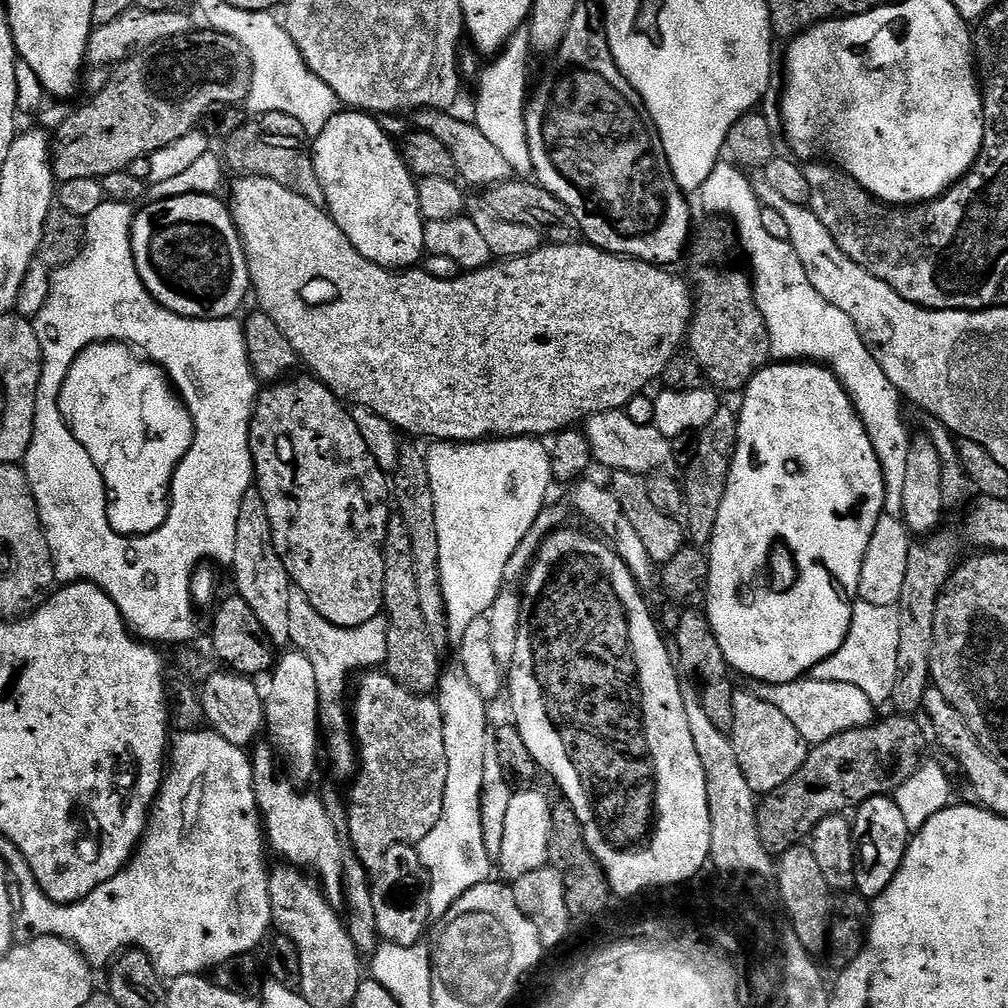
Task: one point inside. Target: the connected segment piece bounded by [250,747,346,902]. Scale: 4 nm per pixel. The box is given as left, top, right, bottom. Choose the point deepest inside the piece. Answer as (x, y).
(299, 829)

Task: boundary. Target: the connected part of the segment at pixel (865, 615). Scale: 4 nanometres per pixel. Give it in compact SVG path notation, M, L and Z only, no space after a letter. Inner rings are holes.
M858 600L853 603L851 624L842 646L822 661L822 681L858 686L871 703L887 699L888 689L896 680L895 650L898 648L899 613L888 607Z

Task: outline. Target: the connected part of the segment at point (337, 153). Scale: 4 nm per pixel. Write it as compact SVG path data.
M364 110L337 111L330 122L326 122L326 130L318 134L310 144L314 170L318 174L318 182L322 186L322 194L326 194L326 211L333 222L346 234L346 238L354 246L362 258L380 264L389 270L408 270L416 263L420 255L425 255L424 247L424 215L418 210L417 181L413 173L408 171L407 163L392 145L393 137L380 127L376 116L367 116Z

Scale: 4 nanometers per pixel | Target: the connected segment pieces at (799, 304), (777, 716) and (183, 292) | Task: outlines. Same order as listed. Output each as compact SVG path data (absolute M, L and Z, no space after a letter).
M721 162L716 164L714 170L711 172L710 176L705 180L705 182L701 185L698 199L703 206L703 208L708 211L708 214L713 214L716 216L721 216L727 218L736 229L737 239L741 249L745 250L749 262L752 264L752 268L750 267L750 274L753 281L753 303L758 306L759 313L762 314L763 320L766 322L767 333L770 336L770 358L773 361L779 363L789 363L789 362L811 362L817 363L823 367L829 368L829 371L833 372L835 376L838 378L839 382L848 392L849 401L853 411L859 417L860 421L863 424L863 428L867 432L867 436L870 438L872 449L875 452L875 456L878 458L879 468L882 470L883 474L883 484L884 484L884 511L887 516L895 516L901 517L902 512L902 501L903 501L903 483L906 482L906 459L909 457L909 450L911 448L911 435L908 436L908 432L902 422L902 414L900 412L900 404L902 405L902 397L900 393L897 391L896 387L890 382L889 378L886 376L885 372L882 370L880 366L878 366L877 360L874 358L872 352L865 345L864 339L861 338L861 335L858 334L857 327L854 326L853 319L850 318L848 314L844 310L839 310L832 303L828 302L826 298L822 298L822 294L818 292L810 284L810 280L806 277L805 267L802 266L801 259L798 258L797 251L794 250L791 243L784 239L783 237L774 236L765 226L764 218L762 216L762 212L760 210L760 206L758 204L757 198L754 196L753 192L750 190L748 186L748 182L746 179L742 178L740 175L741 171L737 169L735 165L732 165L728 162Z
M752 692L732 693L732 730L730 739L746 782L756 794L769 794L798 773L809 753L809 745L798 734L794 722L778 710L771 699L763 700Z
M189 194L187 196L170 196L167 198L153 199L153 204L145 203L144 209L135 213L132 221L132 246L133 258L137 264L137 272L141 275L142 282L145 283L149 294L172 312L177 312L180 316L189 316L191 320L227 320L237 315L236 311L244 304L244 299L250 296L250 277L248 275L248 254L244 247L243 240L240 239L240 232L232 220L232 214L227 203L224 204L212 194Z

